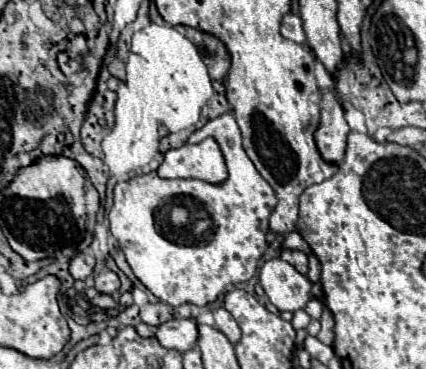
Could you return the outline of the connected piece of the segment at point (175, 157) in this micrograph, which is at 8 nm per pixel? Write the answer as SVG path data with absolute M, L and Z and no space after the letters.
M208 137L202 143L184 143L164 155L158 175L164 179L202 179L206 183L224 183L228 177L224 155L218 143Z

